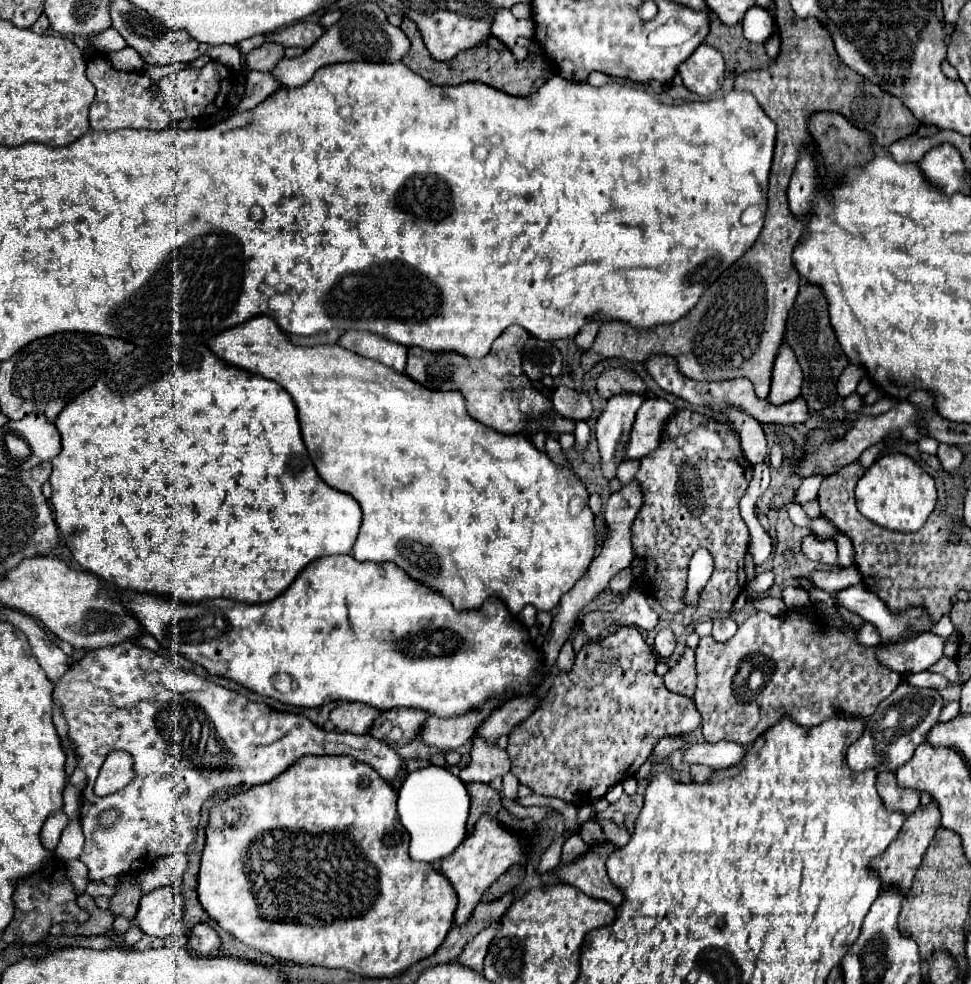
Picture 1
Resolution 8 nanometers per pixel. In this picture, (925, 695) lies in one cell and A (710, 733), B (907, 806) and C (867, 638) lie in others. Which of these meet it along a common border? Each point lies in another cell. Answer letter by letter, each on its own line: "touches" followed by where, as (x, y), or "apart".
A: touches (884, 699)
B: touches (885, 770)
C: apart

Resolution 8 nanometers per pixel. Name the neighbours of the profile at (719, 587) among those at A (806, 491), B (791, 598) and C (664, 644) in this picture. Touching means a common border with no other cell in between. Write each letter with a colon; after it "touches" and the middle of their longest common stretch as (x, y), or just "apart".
A: apart
B: apart
C: apart

